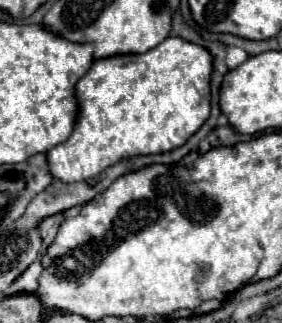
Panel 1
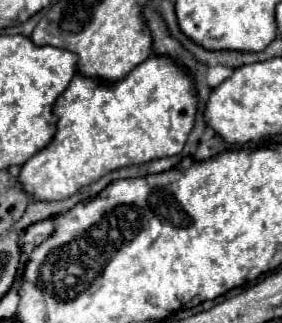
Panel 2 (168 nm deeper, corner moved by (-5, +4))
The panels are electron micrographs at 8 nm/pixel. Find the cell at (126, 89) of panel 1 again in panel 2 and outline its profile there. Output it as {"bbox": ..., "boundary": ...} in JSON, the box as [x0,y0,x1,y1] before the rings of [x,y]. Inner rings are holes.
{"bbox":[17,56,197,202],"boundary":[[[151,56],[119,82],[85,78],[77,74],[53,106],[53,114],[57,116],[57,132],[53,140],[23,164],[17,176],[19,184],[23,192],[29,194],[31,202],[57,202],[71,198],[83,186],[97,182],[101,176],[117,168],[175,156],[185,146],[185,140],[195,124],[195,112],[197,98],[193,80],[171,58]]]}

